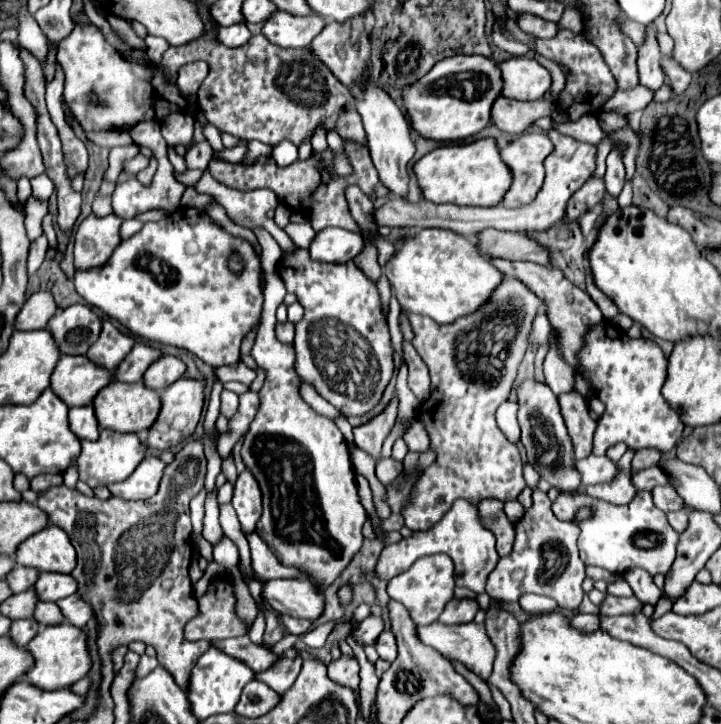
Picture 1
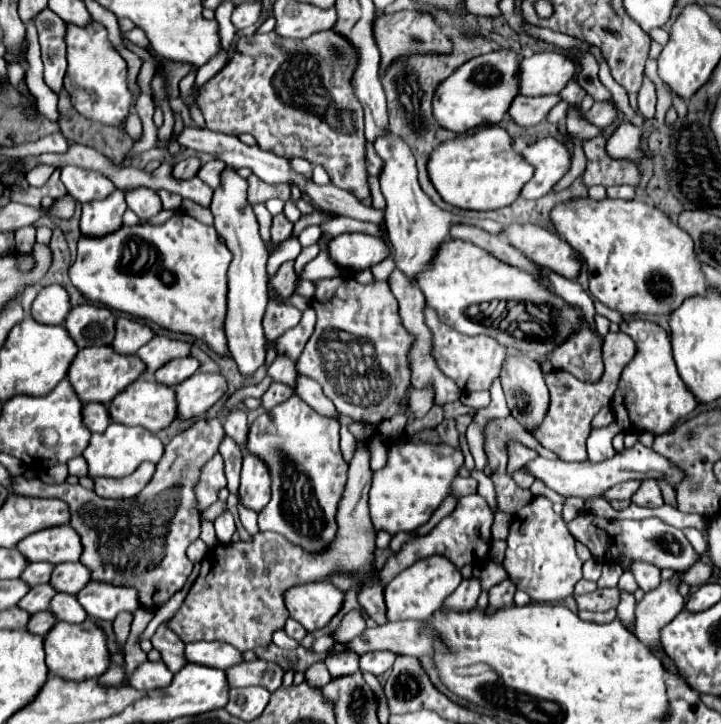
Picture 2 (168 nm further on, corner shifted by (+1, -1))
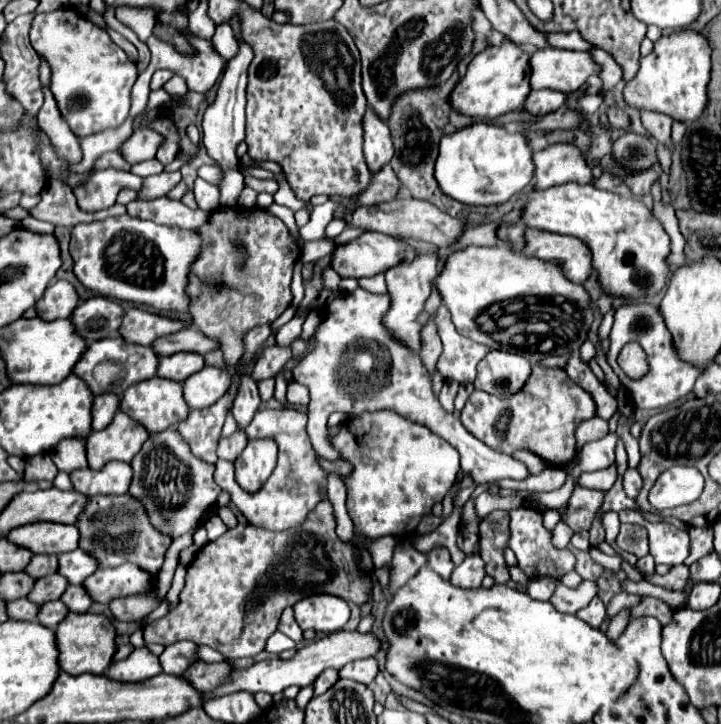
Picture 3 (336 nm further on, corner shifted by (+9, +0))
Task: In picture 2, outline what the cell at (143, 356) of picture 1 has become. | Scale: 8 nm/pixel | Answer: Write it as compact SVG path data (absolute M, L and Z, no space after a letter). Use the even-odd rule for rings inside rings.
M163 335L153 337L147 345L143 345L137 355L143 359L143 363L147 365L147 373L155 373L161 365L165 365L171 359L177 357L187 357L191 351L191 343L185 341L175 341Z

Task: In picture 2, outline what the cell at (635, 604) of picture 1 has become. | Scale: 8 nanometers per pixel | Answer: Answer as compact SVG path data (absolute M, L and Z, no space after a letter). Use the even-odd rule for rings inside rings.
M595 589L587 595L575 595L579 611L609 611L619 605L619 589Z

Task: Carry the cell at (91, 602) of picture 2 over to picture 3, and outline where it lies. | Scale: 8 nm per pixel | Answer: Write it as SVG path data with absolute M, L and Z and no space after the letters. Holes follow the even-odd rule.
M123 564L119 568L101 568L91 574L83 586L93 602L109 604L115 598L125 598L145 592L155 576L147 576L135 564Z

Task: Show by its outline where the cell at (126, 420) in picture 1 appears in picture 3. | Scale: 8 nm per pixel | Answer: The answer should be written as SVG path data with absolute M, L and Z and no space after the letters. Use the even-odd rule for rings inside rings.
M153 376L149 380L143 380L143 382L127 388L121 396L119 410L125 412L127 416L131 416L133 420L137 420L141 426L145 426L145 430L149 434L157 434L157 432L163 432L169 426L177 424L179 420L185 420L189 406L183 400L183 390L181 390L179 382L171 382L171 380Z

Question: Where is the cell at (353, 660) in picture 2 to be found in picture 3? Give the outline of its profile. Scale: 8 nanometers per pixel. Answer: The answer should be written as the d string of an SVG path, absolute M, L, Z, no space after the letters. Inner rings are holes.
M335 668L323 670L323 672L317 676L317 680L315 680L315 694L319 696L319 694L327 692L337 680L339 680L339 672L337 672Z

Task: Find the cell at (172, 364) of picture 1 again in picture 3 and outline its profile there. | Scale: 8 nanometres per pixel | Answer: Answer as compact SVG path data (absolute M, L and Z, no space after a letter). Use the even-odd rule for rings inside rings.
M179 352L171 354L167 358L161 358L157 366L157 376L159 378L169 378L175 382L183 382L191 374L203 368L203 356L195 352Z

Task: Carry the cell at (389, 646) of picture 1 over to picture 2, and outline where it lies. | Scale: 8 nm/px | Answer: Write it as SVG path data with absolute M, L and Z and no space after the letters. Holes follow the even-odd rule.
M391 651L365 653L365 655L359 659L359 669L361 669L361 671L367 671L367 673L373 673L375 677L379 677L379 675L383 675L387 669L393 667L393 661L395 661L395 653L391 653Z

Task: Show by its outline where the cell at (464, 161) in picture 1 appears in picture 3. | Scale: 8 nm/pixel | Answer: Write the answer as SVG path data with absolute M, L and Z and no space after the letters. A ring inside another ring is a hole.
M475 122L441 138L435 162L435 180L443 194L461 204L503 204L533 180L531 150L521 132L511 134L501 126Z

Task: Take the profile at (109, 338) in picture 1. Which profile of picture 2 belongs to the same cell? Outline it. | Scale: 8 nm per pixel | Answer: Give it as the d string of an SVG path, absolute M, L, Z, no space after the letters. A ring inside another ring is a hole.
M119 317L117 319L117 333L115 333L115 339L113 339L113 347L117 349L117 353L123 353L123 355L133 355L137 353L147 341L151 341L153 337L153 331L131 319L131 317Z

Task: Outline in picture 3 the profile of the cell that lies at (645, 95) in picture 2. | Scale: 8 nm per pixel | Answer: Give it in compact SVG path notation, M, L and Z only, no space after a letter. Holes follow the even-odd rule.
M641 110L641 122L645 130L655 136L655 140L669 144L671 148L671 122L673 122L671 116L659 114L655 110Z

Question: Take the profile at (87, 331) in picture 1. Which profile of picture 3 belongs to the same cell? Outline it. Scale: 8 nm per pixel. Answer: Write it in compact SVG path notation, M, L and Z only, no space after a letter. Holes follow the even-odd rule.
M95 296L73 310L71 322L75 326L75 332L91 344L117 334L121 316L123 308L117 302Z

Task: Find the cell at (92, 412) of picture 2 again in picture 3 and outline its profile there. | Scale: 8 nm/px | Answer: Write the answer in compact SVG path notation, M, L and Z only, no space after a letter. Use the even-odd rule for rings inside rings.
M115 394L95 396L93 408L91 408L91 416L93 416L91 428L101 430L103 426L107 426L113 420L117 410L119 410L119 396L115 396Z

